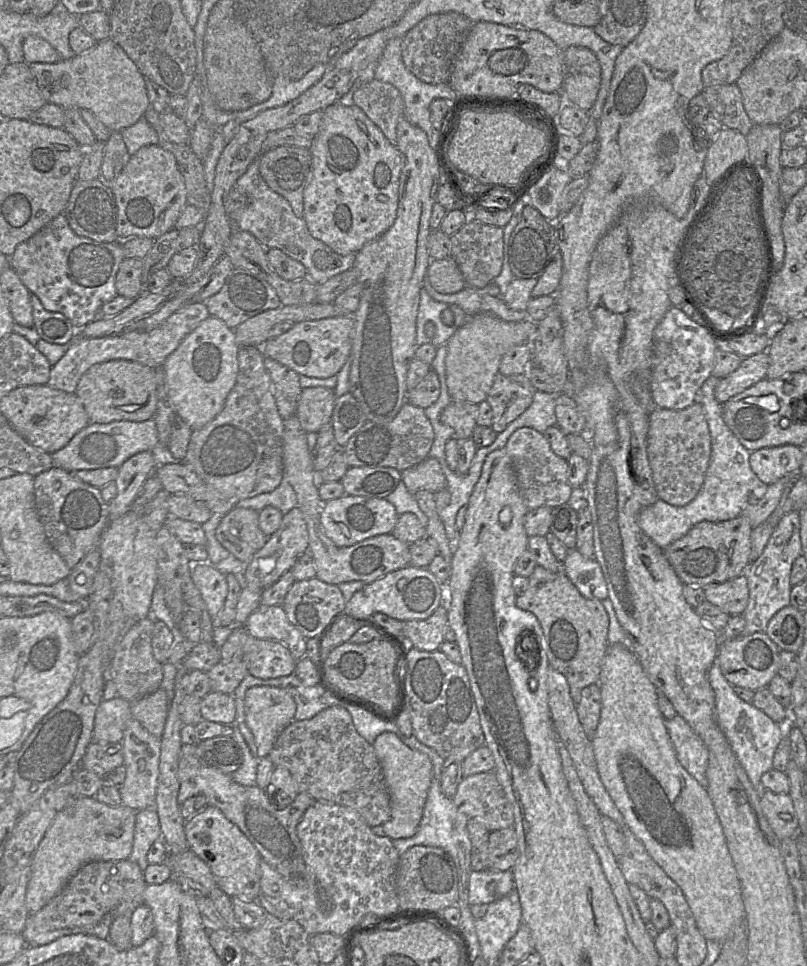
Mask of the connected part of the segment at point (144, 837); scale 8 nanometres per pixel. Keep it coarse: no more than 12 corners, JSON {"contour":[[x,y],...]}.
{"contour":[[156,806],[136,815],[129,860],[144,872],[162,837]]}

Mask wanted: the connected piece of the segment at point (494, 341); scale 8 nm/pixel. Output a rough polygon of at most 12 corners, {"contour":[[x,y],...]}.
{"contour":[[490,313],[446,343],[452,400],[479,404],[504,354],[530,343],[536,323]]}

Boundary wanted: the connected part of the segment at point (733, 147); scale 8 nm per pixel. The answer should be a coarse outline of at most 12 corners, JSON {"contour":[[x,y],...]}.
{"contour":[[722,128],[710,139],[702,175],[708,184],[748,154],[746,136]]}

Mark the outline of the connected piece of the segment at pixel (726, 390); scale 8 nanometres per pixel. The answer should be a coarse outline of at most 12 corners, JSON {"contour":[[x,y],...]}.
{"contour":[[768,351],[743,358],[719,380],[716,399],[731,397],[766,378]]}

